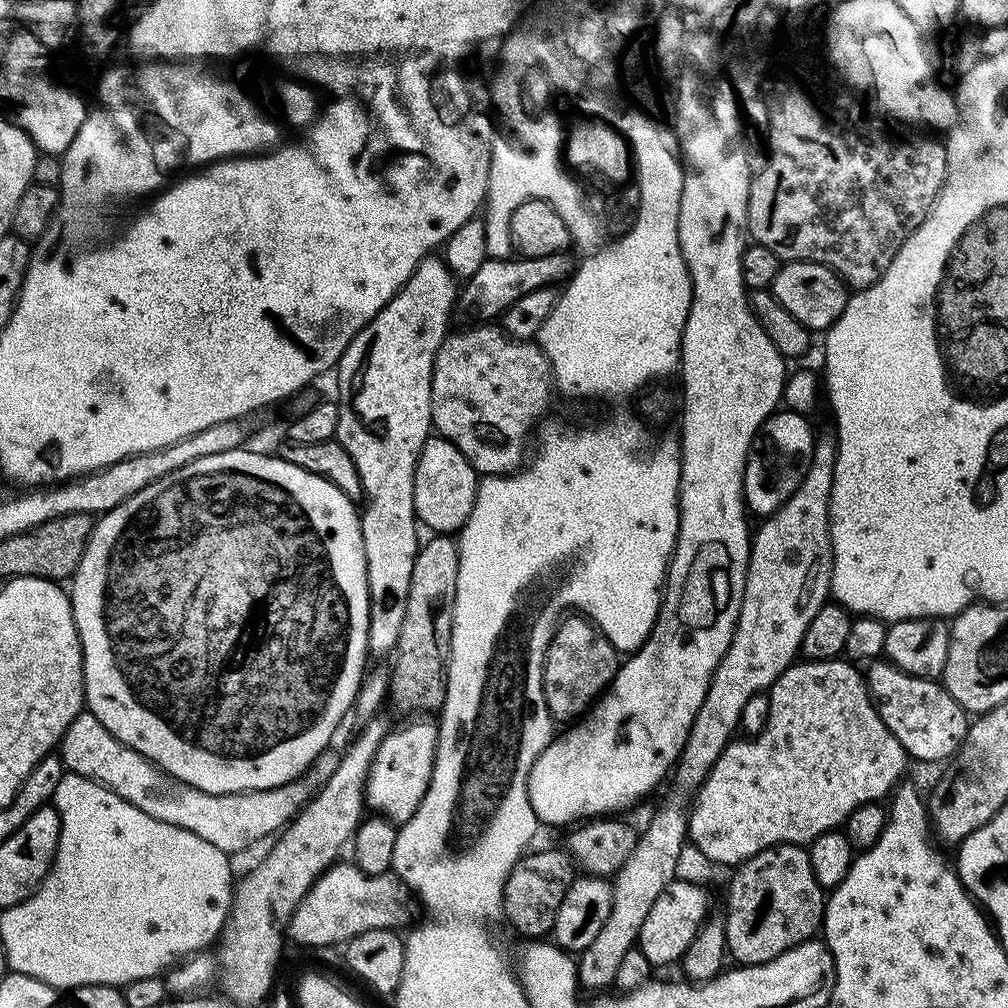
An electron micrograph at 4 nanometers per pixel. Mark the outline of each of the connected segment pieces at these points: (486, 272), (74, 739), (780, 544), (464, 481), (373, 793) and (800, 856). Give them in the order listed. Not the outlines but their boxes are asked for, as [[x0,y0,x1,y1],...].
[[462,250,574,321],[63,714,342,854],[578,435,838,990],[414,434,478,534],[365,720,439,824],[724,844,826,965]]

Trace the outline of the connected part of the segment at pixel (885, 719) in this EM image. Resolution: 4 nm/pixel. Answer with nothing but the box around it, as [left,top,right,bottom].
[866,662,969,764]

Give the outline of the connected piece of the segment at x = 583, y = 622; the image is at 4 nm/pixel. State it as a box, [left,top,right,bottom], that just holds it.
[544,614,617,722]

